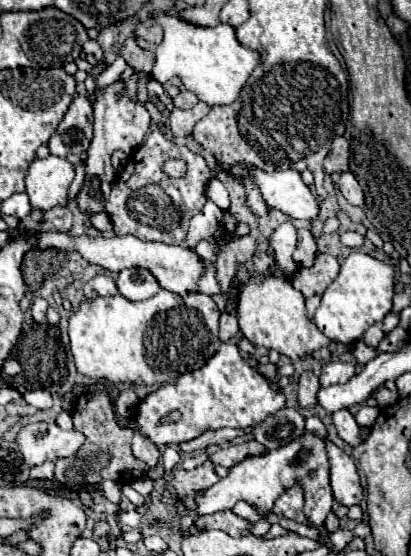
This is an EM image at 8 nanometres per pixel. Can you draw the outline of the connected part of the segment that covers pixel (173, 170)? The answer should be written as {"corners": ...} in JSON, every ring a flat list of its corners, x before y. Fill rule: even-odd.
{"corners":[[171,159,163,165,163,173,169,177,183,177,185,175,185,163,181,159]]}

